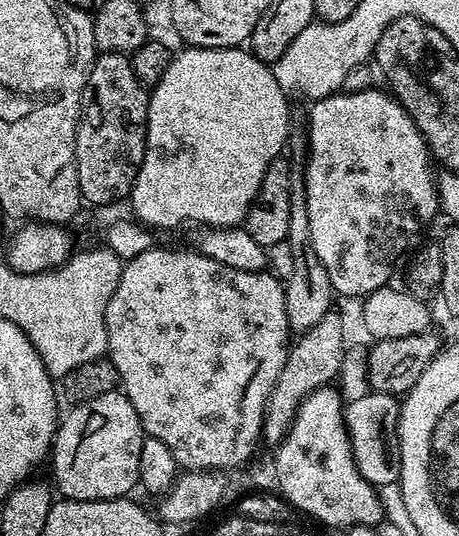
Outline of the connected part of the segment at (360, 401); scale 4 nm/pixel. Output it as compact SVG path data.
M371 390L364 398L356 398L345 405L346 433L352 446L356 470L369 484L381 490L388 482L400 481L398 461L398 410L400 400L389 392Z

